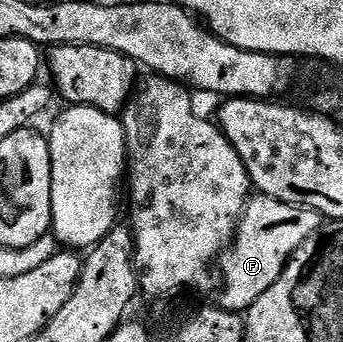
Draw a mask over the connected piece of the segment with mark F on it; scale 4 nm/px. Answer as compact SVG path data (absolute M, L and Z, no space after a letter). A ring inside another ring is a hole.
M251 196L246 202L246 210L238 221L238 232L228 248L221 254L222 294L217 304L233 313L245 314L276 279L280 279L282 269L290 256L324 224L322 214L315 209L299 205L285 205L280 199Z

